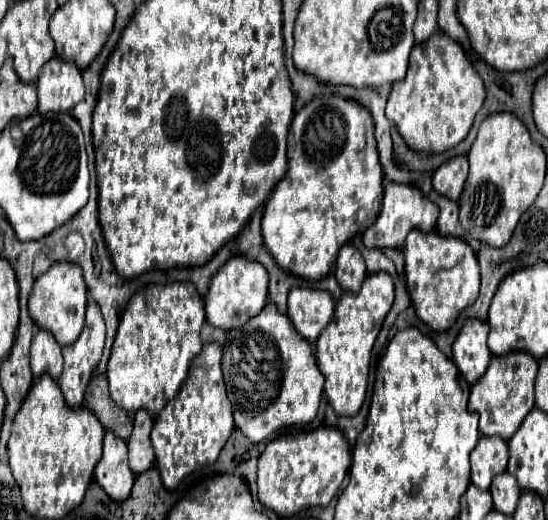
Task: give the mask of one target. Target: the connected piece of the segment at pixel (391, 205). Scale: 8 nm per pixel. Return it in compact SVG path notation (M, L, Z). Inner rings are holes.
M388 182L384 186L384 206L382 212L378 216L378 220L368 226L362 234L364 238L364 246L366 248L402 248L406 234L412 228L418 228L422 232L432 232L436 228L436 220L438 220L438 206L434 202L430 202L416 186L412 184L398 184L398 182Z

